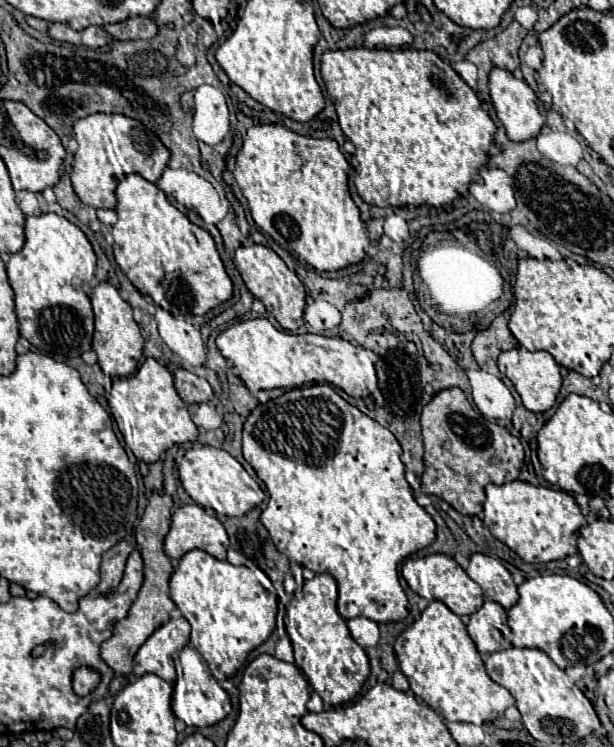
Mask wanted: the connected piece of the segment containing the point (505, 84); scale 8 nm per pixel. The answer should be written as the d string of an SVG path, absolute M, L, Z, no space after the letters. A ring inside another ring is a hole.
M492 69L490 71L490 97L492 97L492 105L496 109L496 115L502 121L510 141L528 141L540 133L540 129L546 121L546 111L526 81L516 79L510 71Z

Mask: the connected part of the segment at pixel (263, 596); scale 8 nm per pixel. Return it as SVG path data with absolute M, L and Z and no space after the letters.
M192 549L180 559L180 567L170 577L170 597L190 623L191 633L188 646L198 649L208 663L216 663L216 667L226 677L234 675L246 663L248 655L258 645L262 645L276 627L278 597L266 591L248 567L230 565L228 561L214 559L212 555L200 549Z

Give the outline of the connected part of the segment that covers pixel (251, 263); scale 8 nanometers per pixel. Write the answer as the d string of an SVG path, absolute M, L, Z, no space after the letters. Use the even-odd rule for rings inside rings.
M250 245L250 247L240 247L236 249L234 255L234 265L240 271L246 287L250 289L250 293L260 299L264 303L264 307L274 315L274 319L288 331L296 331L304 319L302 319L302 311L304 311L304 285L298 279L298 275L294 271L290 271L286 267L286 263L268 247L264 245Z

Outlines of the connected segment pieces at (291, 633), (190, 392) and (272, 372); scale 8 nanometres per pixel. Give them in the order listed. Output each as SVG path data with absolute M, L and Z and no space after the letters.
M322 573L304 581L304 597L286 615L286 633L294 647L296 667L300 667L314 691L326 705L350 701L370 675L370 663L364 649L350 637L346 621L336 611L338 587L332 575Z
M176 369L174 373L174 385L178 395L190 405L190 403L204 403L212 399L212 387L204 377L198 377L186 369Z
M268 319L240 321L216 339L220 353L236 367L238 377L250 391L260 389L294 389L306 383L330 383L344 389L350 397L368 397L376 387L374 361L378 359L372 351L352 345L340 337L324 335L290 335L278 331Z

